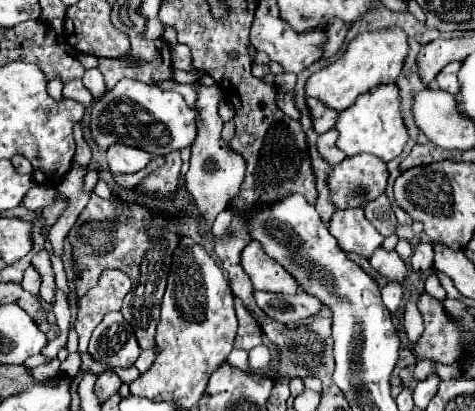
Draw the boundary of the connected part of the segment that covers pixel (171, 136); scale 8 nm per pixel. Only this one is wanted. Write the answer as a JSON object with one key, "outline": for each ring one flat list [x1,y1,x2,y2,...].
{"outline":[[121,80,113,90,107,90,95,100,89,112,89,138,93,148,109,148,113,144,125,144,141,148,153,156,169,154,173,150,183,150,193,144,196,110,187,108,183,96,175,90,161,90,137,80]]}

